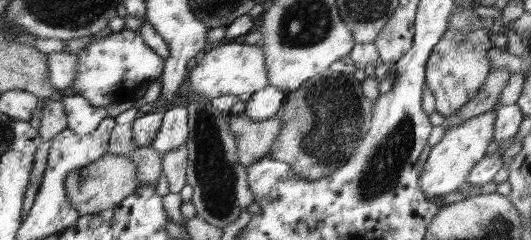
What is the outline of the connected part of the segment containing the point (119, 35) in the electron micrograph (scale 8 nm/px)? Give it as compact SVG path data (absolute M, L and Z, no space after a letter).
M123 29L107 37L95 39L78 56L75 80L71 88L84 96L93 106L103 108L123 101L134 102L134 94L143 82L157 80L162 76L164 58L147 46L140 31Z

